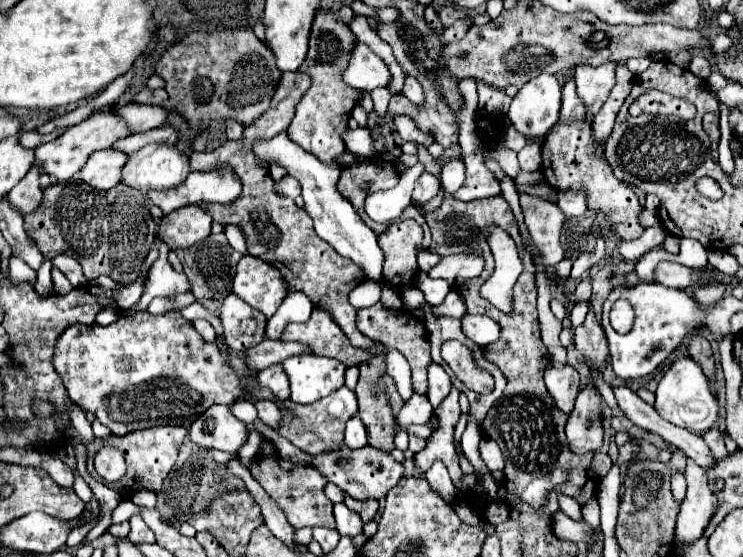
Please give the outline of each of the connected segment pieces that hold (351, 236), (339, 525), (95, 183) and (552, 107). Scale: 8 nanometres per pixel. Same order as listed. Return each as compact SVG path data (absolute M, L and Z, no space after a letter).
M278 133L272 139L256 139L252 145L252 151L256 157L260 157L260 163L270 169L272 163L278 163L280 167L284 167L288 171L290 177L298 179L304 191L304 209L308 211L308 215L314 221L314 229L318 233L320 239L324 239L326 243L330 243L340 255L352 259L366 275L368 281L380 283L382 287L382 295L380 295L380 303L386 309L400 309L400 295L398 291L384 281L382 277L382 265L384 265L384 253L378 245L378 237L376 233L358 217L358 213L354 211L354 207L350 205L350 201L346 201L338 191L336 191L336 183L340 177L342 167L340 165L332 165L332 169L328 169L328 165L320 163L314 155L310 155L308 151L304 151L300 145L296 145L294 141L290 141L290 137L286 133Z
M344 503L334 505L334 519L336 519L336 531L340 535L354 537L362 533L362 521L360 515L356 515L352 509L348 509Z
M114 149L96 151L88 157L86 165L80 169L80 181L92 189L112 189L120 183L120 169L124 167L126 155Z
M538 75L522 85L512 99L508 117L526 139L538 139L548 133L560 111L560 89L556 75Z

